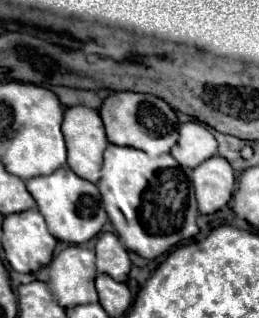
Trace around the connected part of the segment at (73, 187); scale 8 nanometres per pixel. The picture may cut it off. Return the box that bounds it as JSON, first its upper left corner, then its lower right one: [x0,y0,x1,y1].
[27,166,107,244]

